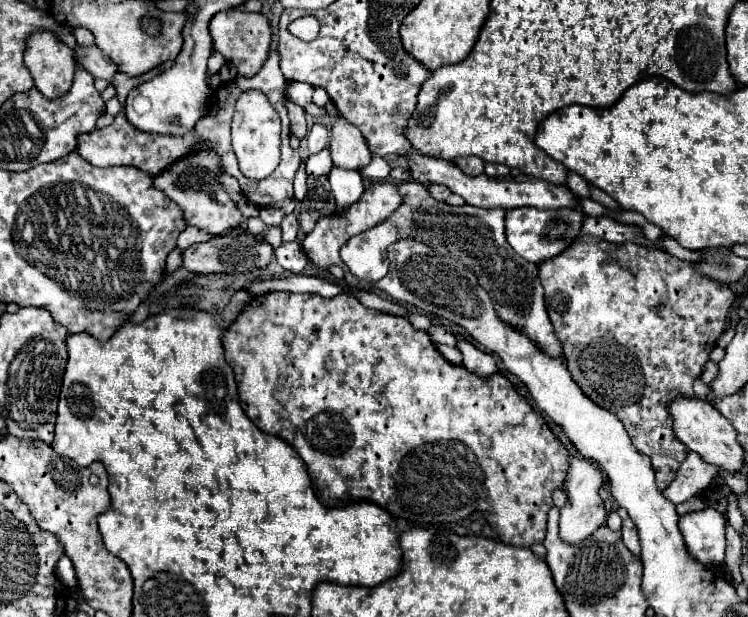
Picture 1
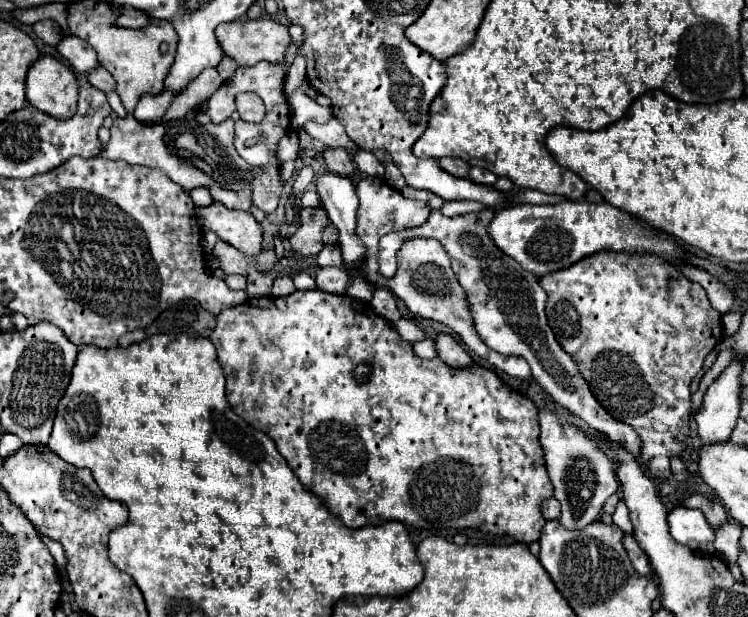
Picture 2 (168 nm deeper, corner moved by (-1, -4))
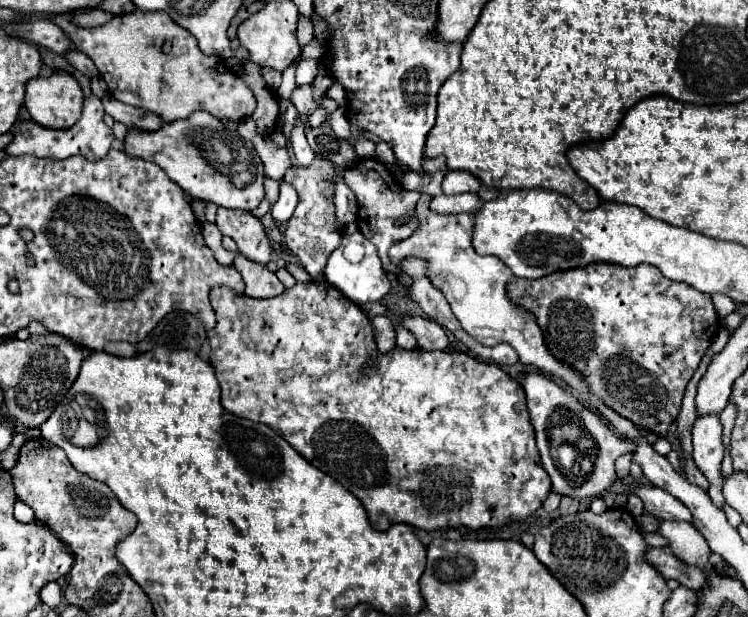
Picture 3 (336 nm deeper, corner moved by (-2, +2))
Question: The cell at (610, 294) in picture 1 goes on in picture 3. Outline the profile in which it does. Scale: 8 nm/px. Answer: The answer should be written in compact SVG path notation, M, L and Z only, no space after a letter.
M593 262L585 268L553 272L537 280L517 278L509 284L509 296L513 300L517 298L527 310L533 310L555 358L575 366L587 378L593 394L609 408L653 434L667 434L675 424L685 386L717 334L717 312L711 296L685 282L665 278L649 264L625 268L619 264Z

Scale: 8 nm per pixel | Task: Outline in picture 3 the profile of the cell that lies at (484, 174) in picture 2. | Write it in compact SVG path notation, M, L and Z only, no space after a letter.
M449 170L443 180L445 194L461 194L461 192L479 192L481 180L467 170Z

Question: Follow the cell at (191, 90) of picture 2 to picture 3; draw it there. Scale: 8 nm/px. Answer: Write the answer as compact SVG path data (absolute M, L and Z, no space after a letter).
M105 98L103 100L105 112L111 114L117 122L123 122L125 126L137 126L141 130L157 130L161 126L161 116L143 108L127 106L115 98Z

